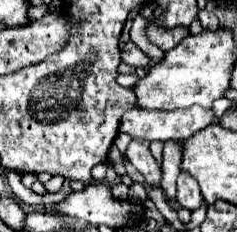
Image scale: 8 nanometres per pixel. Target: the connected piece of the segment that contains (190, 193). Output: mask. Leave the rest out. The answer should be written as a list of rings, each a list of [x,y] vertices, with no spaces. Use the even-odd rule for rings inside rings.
[[[181,173],[179,179],[177,179],[177,201],[179,201],[181,207],[185,207],[189,211],[199,209],[201,203],[203,203],[197,181],[193,181],[187,173]]]

